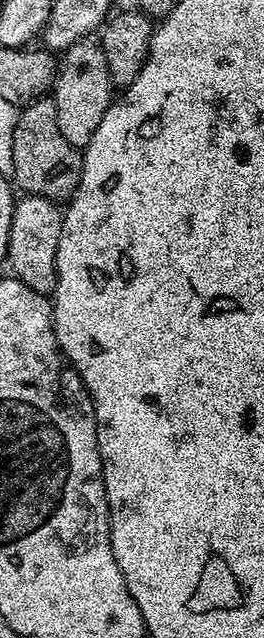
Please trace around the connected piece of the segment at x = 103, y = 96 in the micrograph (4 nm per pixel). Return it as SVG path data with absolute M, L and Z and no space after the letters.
M83 40L65 50L52 87L60 136L64 136L68 144L79 148L85 148L96 128L100 128L100 120L104 120L104 112L116 94L114 80L108 72L106 53L102 51L101 45L94 43L93 46L92 43L93 41Z

